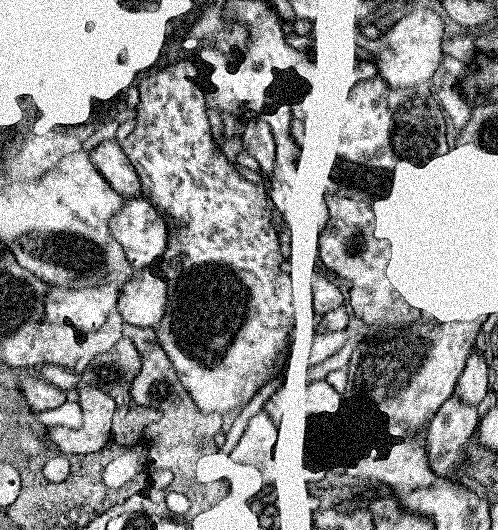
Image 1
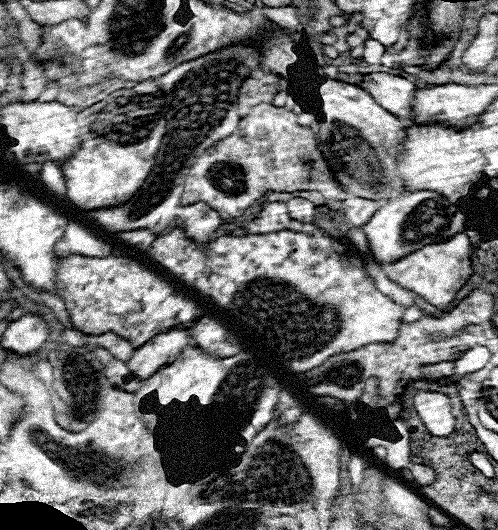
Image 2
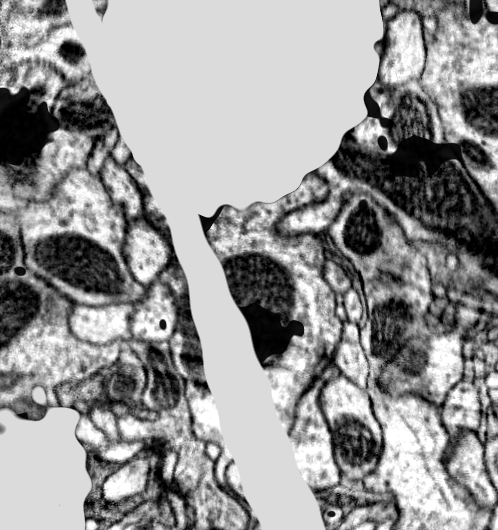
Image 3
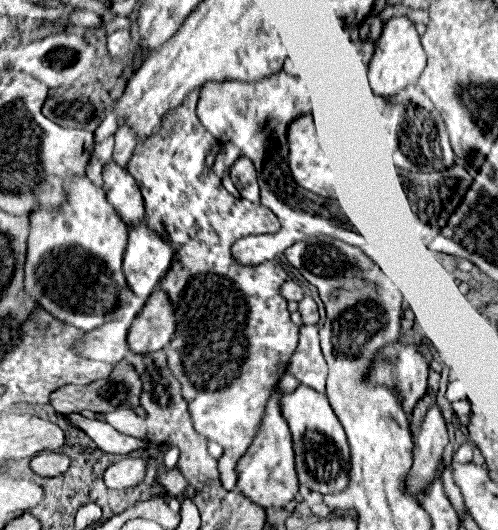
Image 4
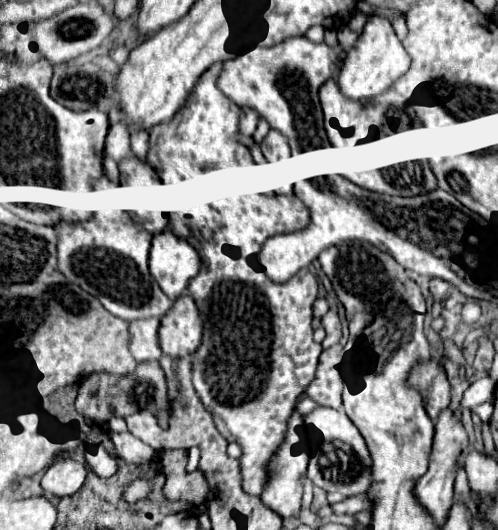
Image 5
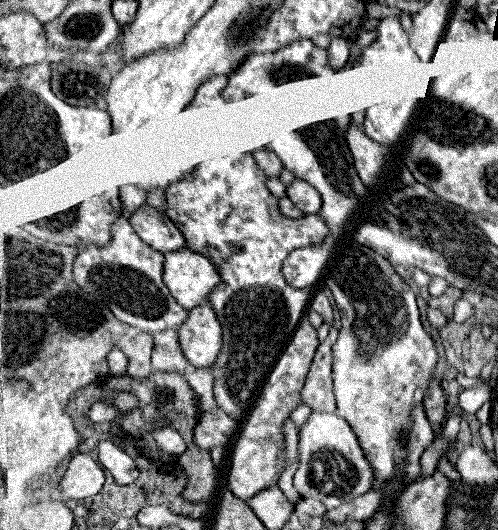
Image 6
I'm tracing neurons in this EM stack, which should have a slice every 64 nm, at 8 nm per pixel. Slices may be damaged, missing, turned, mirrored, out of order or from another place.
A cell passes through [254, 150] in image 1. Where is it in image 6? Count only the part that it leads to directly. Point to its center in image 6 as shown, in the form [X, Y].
[308, 199]

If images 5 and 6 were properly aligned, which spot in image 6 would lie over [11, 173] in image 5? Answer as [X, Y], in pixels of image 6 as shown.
[14, 165]

